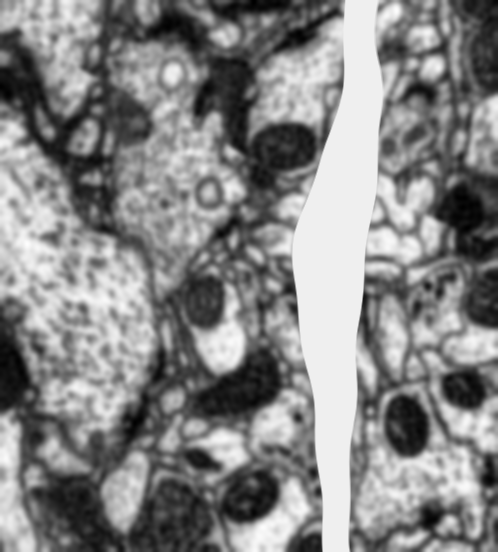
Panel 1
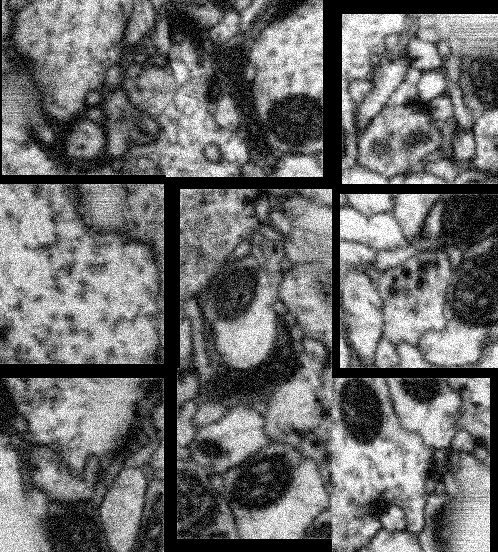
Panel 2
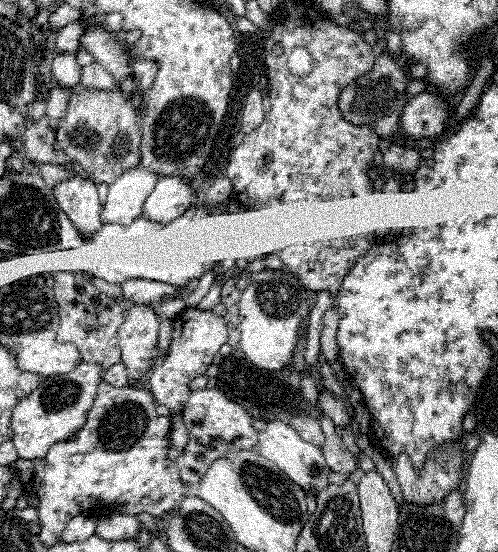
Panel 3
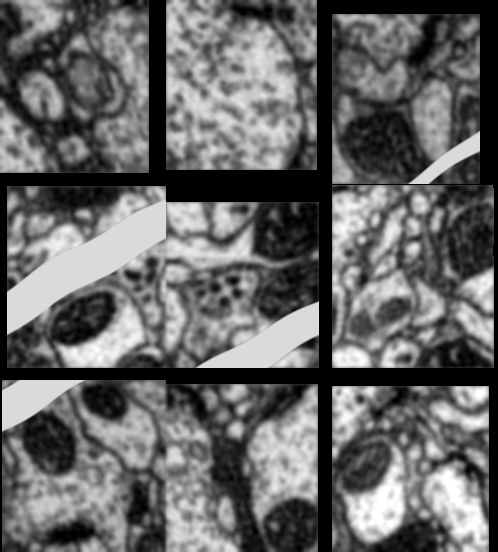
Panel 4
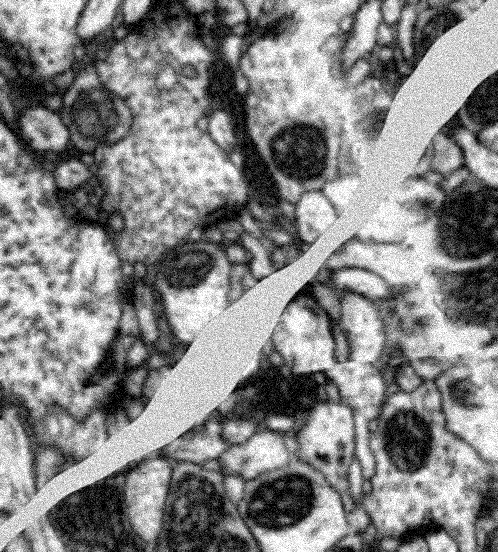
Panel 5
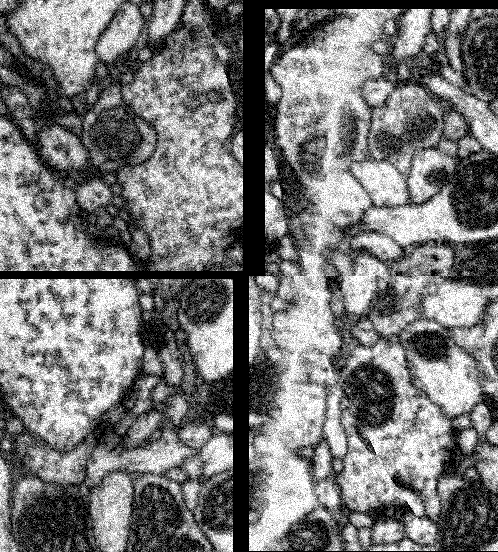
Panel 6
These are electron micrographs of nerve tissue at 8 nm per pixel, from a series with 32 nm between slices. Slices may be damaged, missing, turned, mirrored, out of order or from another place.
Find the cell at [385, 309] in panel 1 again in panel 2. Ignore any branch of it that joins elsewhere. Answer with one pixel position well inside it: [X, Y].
[362, 318]

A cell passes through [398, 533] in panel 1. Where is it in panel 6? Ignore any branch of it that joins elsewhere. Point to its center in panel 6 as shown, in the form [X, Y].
[385, 530]

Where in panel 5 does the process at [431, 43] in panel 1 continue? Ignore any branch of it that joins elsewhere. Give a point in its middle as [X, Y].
[385, 34]

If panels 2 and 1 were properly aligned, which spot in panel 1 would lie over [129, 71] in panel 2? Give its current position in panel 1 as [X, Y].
[110, 47]

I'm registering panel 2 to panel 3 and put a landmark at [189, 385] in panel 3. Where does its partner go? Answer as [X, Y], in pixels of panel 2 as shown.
[319, 350]

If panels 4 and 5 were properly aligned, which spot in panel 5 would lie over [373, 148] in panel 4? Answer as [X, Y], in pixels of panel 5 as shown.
[84, 521]

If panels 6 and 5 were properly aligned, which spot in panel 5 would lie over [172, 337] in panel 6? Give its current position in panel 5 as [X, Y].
[150, 299]

